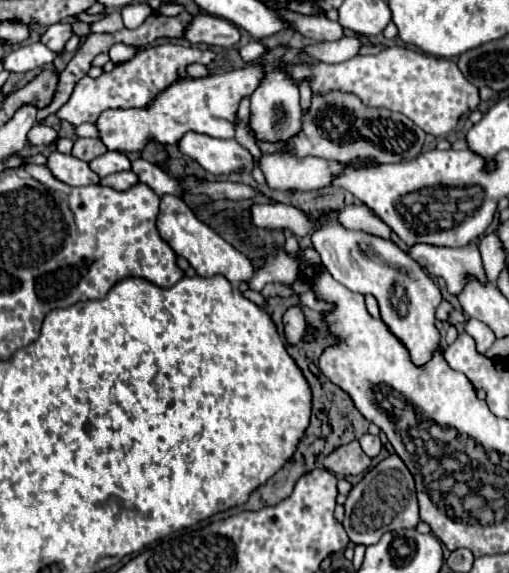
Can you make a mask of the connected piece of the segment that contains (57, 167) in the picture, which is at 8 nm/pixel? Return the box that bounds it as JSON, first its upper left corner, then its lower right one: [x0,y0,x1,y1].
[47,151,99,187]

